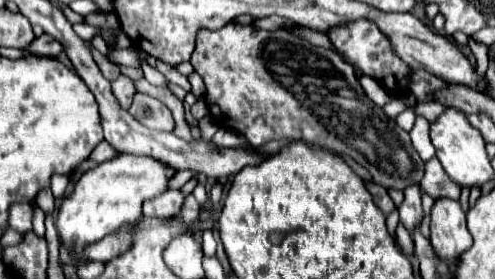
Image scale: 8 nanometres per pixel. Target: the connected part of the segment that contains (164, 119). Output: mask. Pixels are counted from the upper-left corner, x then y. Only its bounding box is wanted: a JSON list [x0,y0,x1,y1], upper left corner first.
[130,93,174,131]

